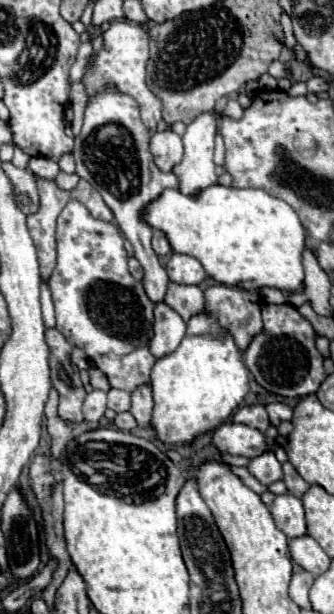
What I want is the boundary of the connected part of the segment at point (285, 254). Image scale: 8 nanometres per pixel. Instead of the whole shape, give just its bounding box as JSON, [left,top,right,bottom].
[144,184,306,292]

